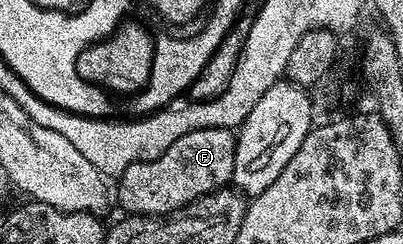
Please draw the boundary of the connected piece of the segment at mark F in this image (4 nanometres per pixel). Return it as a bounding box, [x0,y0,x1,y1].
[118,127,236,215]

